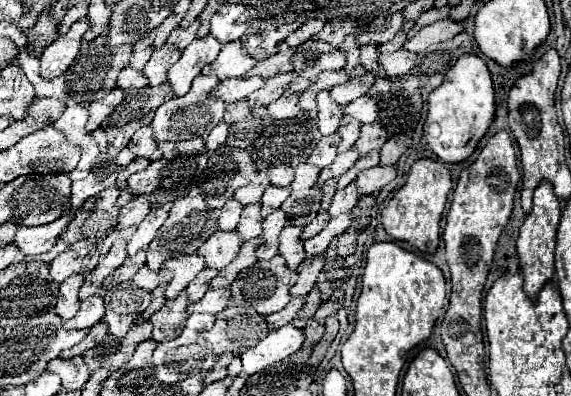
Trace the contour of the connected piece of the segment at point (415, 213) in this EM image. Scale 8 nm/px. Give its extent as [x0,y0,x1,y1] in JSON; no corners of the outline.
[383,159,451,253]

